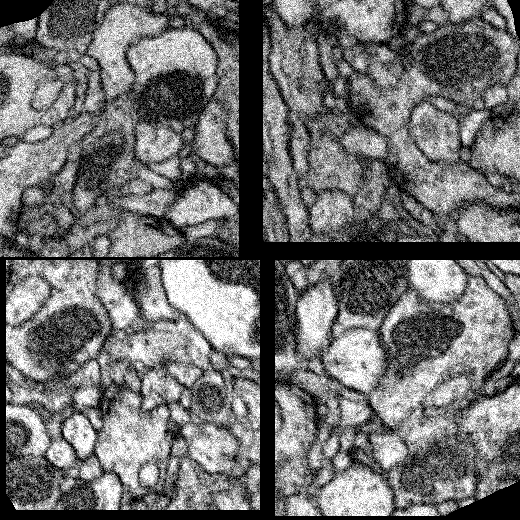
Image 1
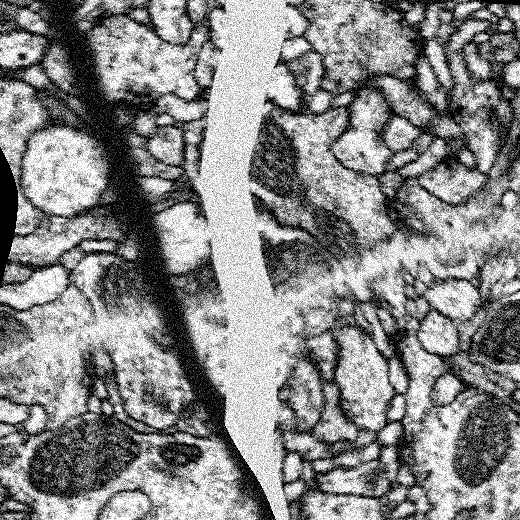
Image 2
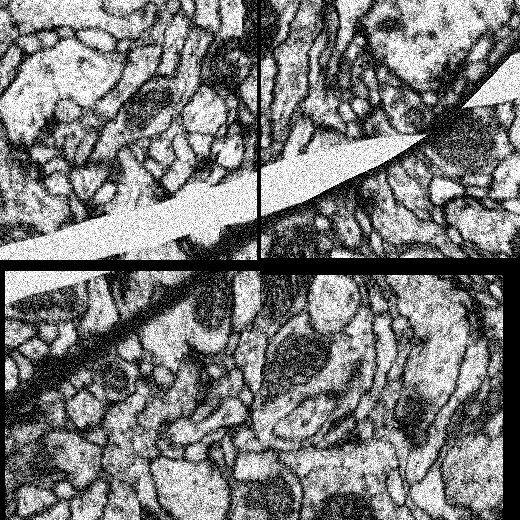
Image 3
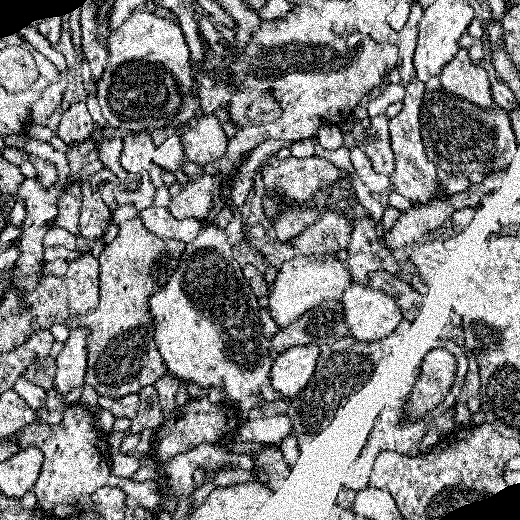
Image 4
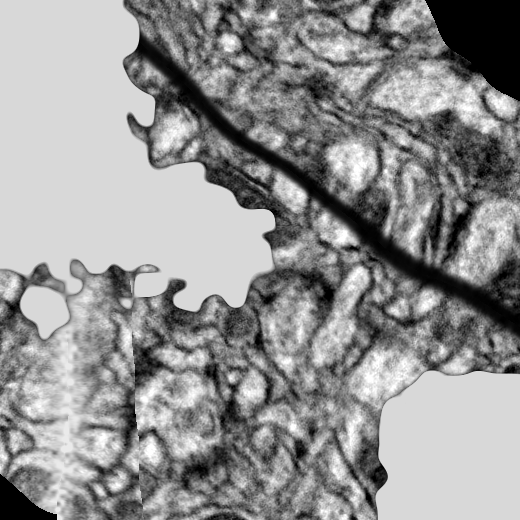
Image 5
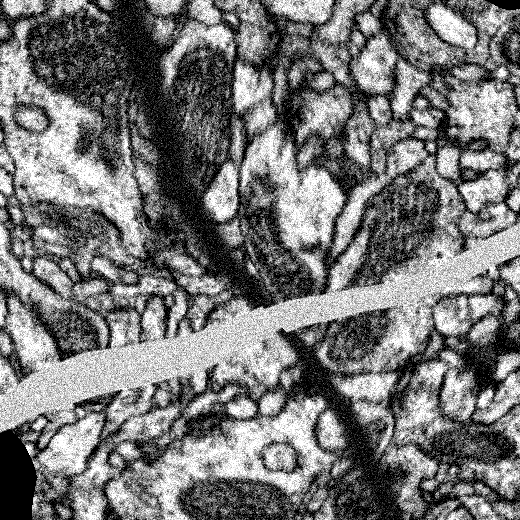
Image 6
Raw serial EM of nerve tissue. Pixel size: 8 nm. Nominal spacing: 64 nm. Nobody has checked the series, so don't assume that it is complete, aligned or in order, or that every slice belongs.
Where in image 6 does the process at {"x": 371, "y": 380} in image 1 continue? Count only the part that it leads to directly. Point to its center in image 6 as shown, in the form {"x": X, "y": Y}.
{"x": 219, "y": 205}

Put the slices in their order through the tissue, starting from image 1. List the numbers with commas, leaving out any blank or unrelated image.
1, 3, 5, 4, 2, 6

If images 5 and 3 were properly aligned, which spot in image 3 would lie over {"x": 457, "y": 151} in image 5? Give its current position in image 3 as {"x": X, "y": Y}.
{"x": 405, "y": 381}

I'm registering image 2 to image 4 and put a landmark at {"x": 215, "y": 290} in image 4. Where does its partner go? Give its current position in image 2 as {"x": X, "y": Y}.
{"x": 285, "y": 265}

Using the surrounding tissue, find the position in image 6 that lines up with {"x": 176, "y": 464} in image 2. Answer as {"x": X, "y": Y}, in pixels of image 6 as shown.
{"x": 94, "y": 152}

